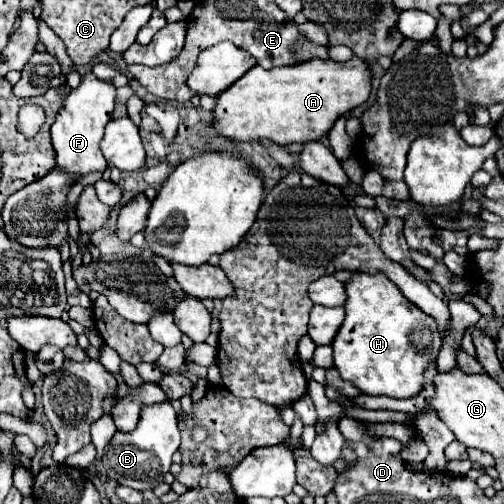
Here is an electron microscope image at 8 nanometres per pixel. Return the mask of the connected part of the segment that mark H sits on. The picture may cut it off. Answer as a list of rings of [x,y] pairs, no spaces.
[[[353,273],[353,279],[345,283],[345,291],[345,321],[343,327],[337,331],[331,347],[333,363],[341,377],[353,381],[357,389],[365,393],[353,399],[353,403],[365,409],[395,409],[405,413],[413,413],[423,407],[429,409],[429,401],[435,394],[435,359],[441,349],[441,333],[437,331],[437,323],[433,323],[433,317],[417,311],[417,307],[413,307],[409,299],[401,295],[397,285],[385,279],[385,275]]]

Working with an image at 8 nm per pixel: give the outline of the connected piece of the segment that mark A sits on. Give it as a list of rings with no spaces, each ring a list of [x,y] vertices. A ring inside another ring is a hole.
[[[351,57],[347,63],[337,63],[331,59],[311,59],[305,63],[269,70],[255,65],[239,81],[235,81],[227,91],[223,91],[217,97],[217,107],[213,111],[215,129],[223,137],[239,139],[239,141],[269,139],[277,145],[317,141],[331,131],[337,119],[349,117],[355,107],[363,105],[371,97],[371,79],[373,73],[369,69],[369,63],[359,57]]]

